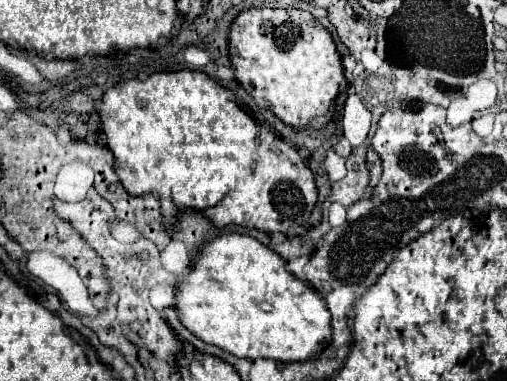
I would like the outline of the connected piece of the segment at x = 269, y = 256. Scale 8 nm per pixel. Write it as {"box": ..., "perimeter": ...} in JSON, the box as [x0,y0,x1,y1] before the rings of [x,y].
{"box":[174,232,330,364],"perimeter":[[[238,232],[216,236],[198,248],[190,272],[176,286],[174,308],[180,322],[202,342],[218,346],[238,358],[270,358],[282,364],[304,362],[318,356],[330,340],[330,312],[326,310],[326,302],[318,298],[318,292],[294,278],[294,274],[286,270],[286,262],[274,250]]]}

